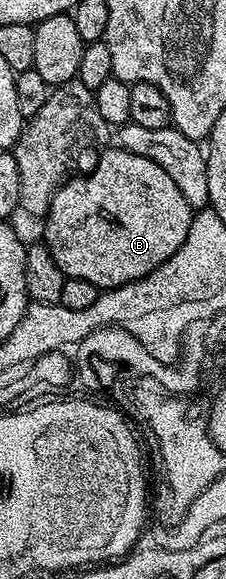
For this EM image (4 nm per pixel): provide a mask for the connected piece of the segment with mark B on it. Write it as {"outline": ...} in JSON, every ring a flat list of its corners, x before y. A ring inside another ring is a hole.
{"outline":[[107,147,90,172,72,176,53,195,45,218,45,244,53,259,57,259,57,267,61,267,64,277,85,279,85,283,93,283,99,290,106,291,141,279,149,275,149,271,165,263,165,259,169,259,173,251,177,251,177,247,185,243,192,216,191,204,185,199,185,195,181,195,177,183,173,183,173,179,165,175,156,161,145,159,127,149]]}

